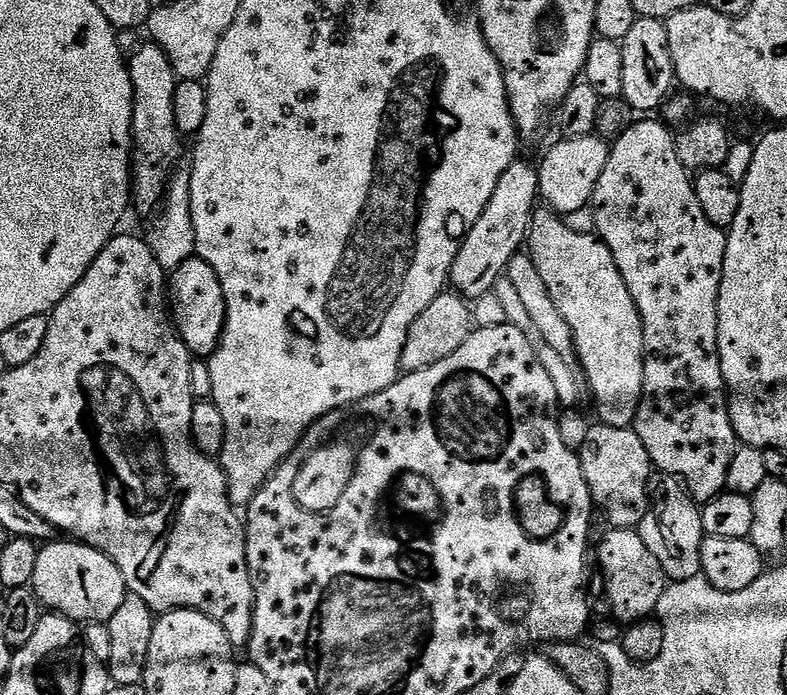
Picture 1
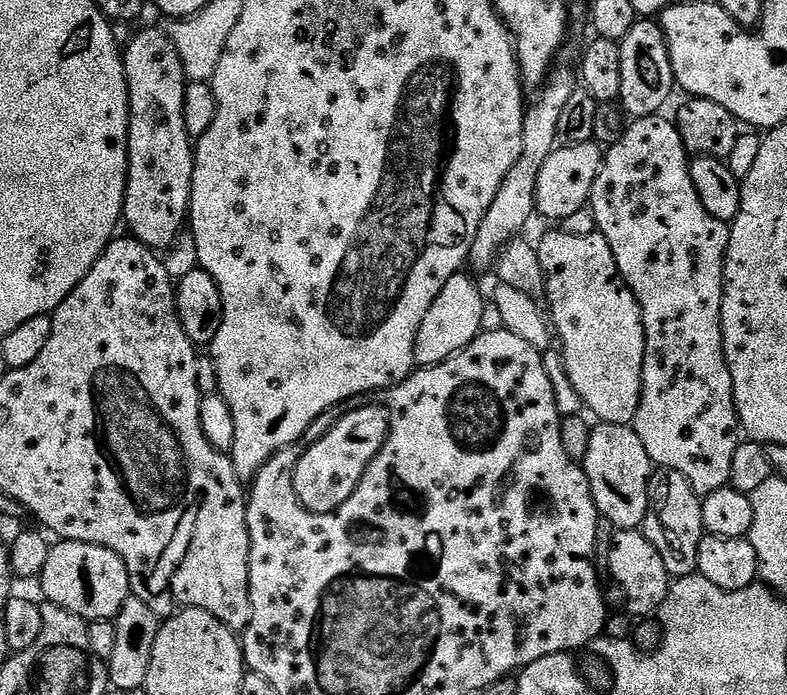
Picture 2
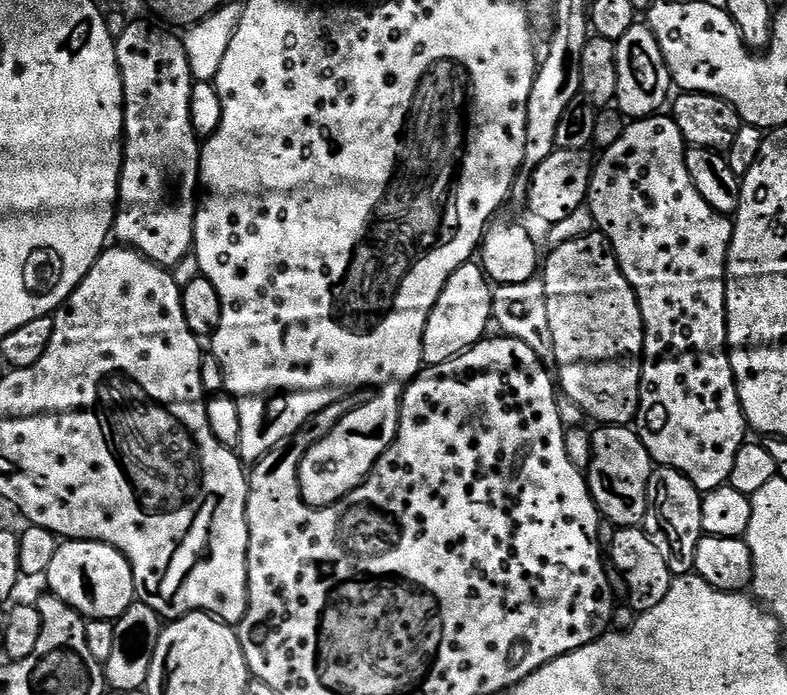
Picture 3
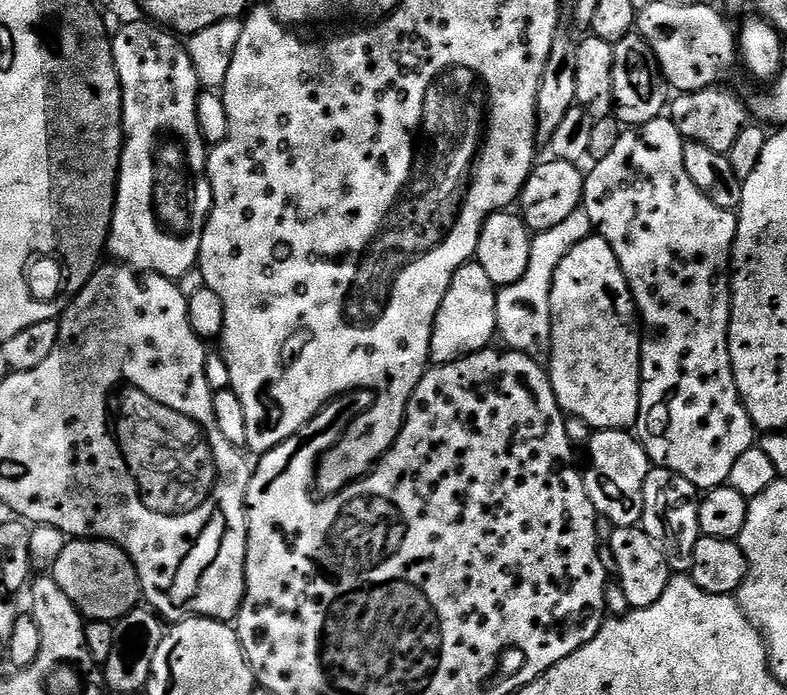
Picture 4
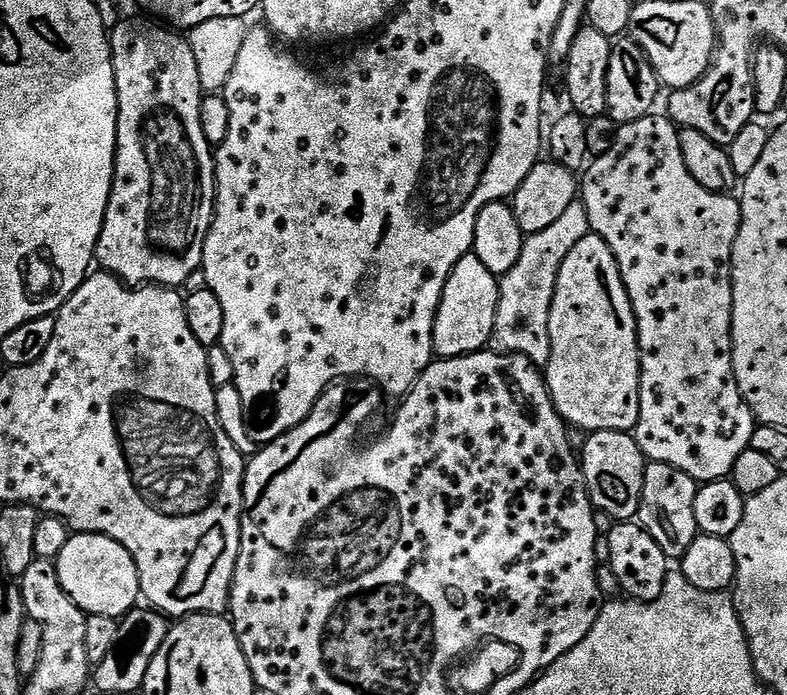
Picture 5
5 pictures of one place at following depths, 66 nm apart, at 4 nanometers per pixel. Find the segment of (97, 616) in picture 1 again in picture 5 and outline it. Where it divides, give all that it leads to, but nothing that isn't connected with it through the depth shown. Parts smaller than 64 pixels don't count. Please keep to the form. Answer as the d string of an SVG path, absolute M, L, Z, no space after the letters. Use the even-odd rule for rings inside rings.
M89 532L69 535L54 563L58 570L58 582L62 582L62 590L70 594L70 598L87 617L103 614L106 618L120 620L141 603L138 566L134 566L130 550L114 542L114 538Z

